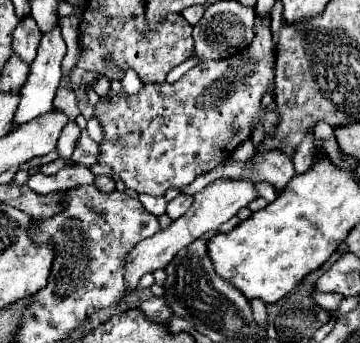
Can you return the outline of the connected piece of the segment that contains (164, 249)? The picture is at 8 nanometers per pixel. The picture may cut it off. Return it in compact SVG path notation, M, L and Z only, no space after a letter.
M219 178L213 184L205 186L201 192L195 194L193 206L175 222L171 222L169 228L159 230L155 236L141 240L127 256L125 256L125 296L131 294L131 284L137 284L143 274L155 272L159 268L165 268L175 254L189 246L193 240L201 238L205 232L217 232L223 222L227 222L231 216L235 216L241 208L249 206L253 200L257 200L259 194L255 190L255 184L245 178Z

